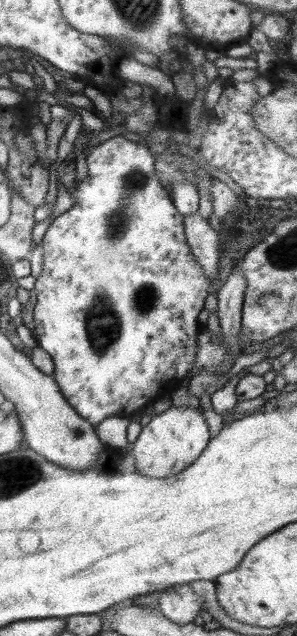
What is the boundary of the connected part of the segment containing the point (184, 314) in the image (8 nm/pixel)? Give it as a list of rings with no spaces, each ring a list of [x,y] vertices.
[[[121,135],[95,146],[87,156],[89,167],[87,178],[77,181],[75,191],[71,193],[74,200],[72,208],[53,220],[42,240],[44,249],[42,271],[34,285],[37,290],[37,302],[33,306],[36,342],[51,356],[54,365],[52,377],[59,386],[65,401],[94,428],[105,418],[124,416],[125,406],[136,396],[145,397],[149,402],[161,395],[173,394],[186,378],[188,370],[194,366],[195,355],[199,349],[197,333],[201,331],[202,325],[197,316],[204,308],[211,281],[207,280],[199,262],[189,250],[184,233],[184,216],[181,216],[175,208],[169,192],[160,183],[160,177],[155,173],[155,162],[155,149],[147,147],[145,143],[127,140]]]

